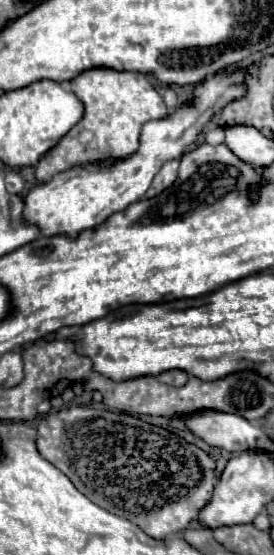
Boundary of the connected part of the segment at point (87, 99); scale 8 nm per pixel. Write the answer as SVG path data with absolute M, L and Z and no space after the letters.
M89 69L71 81L73 93L83 101L83 119L53 147L37 165L35 177L39 183L51 181L57 173L85 163L113 165L119 159L135 155L143 123L151 119L167 119L169 111L163 97L147 81L143 73L127 73L113 69Z

